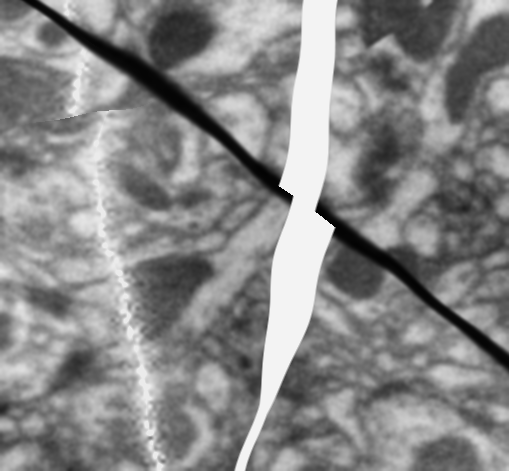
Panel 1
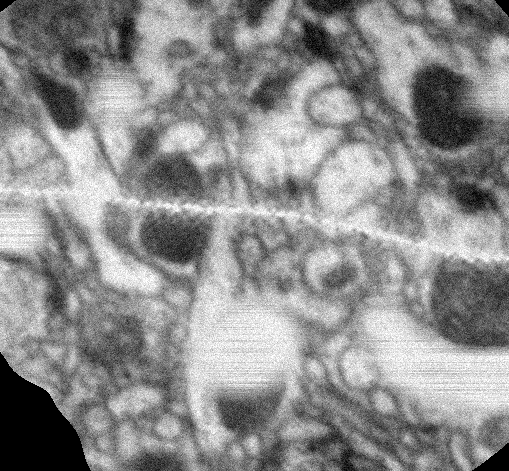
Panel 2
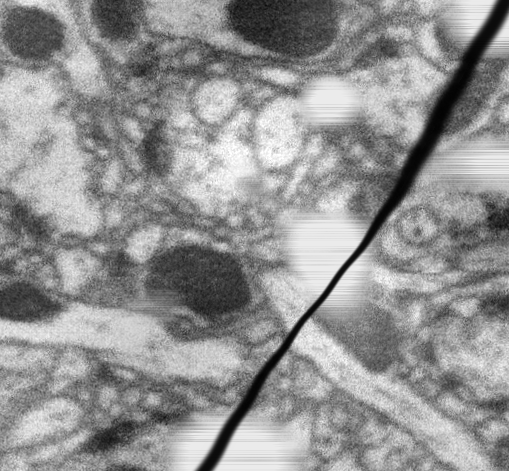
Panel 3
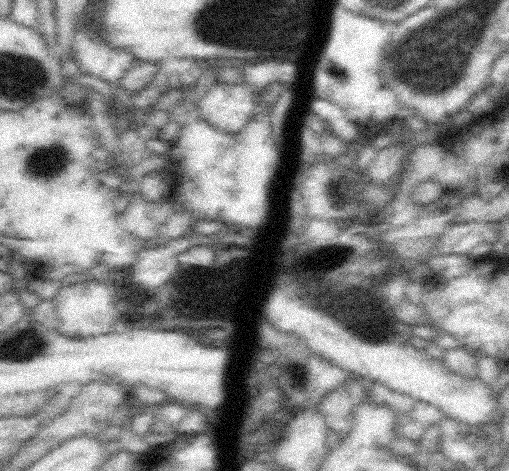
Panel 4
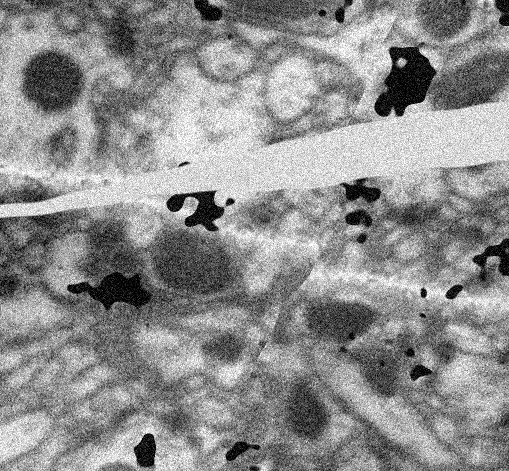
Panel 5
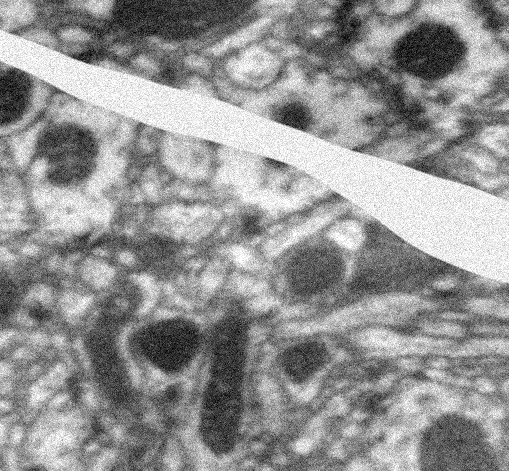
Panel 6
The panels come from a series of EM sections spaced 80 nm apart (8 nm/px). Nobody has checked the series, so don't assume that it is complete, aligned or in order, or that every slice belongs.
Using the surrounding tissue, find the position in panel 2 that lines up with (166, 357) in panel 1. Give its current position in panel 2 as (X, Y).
(201, 413)

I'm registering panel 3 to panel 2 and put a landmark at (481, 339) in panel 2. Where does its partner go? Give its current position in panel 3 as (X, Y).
(466, 112)

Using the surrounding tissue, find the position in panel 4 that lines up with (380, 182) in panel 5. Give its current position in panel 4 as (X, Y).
(339, 109)

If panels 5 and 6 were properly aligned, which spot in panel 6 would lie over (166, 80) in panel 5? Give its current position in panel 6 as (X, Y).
(322, 75)

